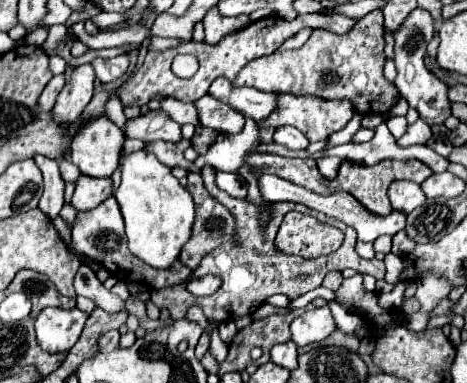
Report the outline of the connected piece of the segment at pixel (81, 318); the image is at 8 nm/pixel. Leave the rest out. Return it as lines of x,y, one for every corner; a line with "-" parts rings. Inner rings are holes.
45,308
39,312
35,321
35,333
40,348
49,354
69,352
81,338
89,314
71,308

